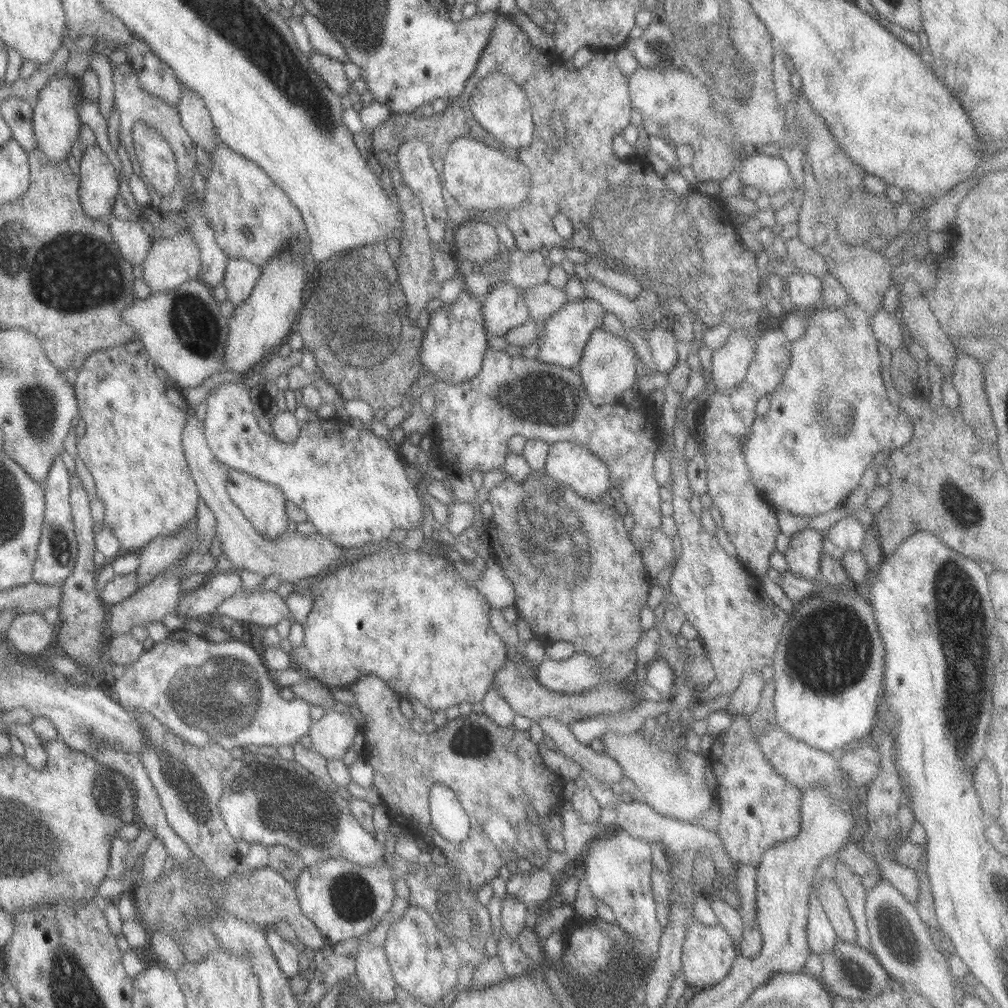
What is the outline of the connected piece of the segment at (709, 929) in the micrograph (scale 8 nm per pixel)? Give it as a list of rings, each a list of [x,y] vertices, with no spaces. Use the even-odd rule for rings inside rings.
[[[694,919],[687,922],[681,948],[679,973],[683,974],[684,981],[692,992],[717,984],[728,973],[731,962],[735,958],[731,936],[721,925],[705,926]]]

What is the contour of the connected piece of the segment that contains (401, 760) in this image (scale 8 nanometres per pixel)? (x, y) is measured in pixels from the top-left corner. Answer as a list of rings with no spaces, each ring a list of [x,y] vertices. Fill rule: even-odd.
[[[363,675],[347,687],[352,692],[355,706],[365,718],[361,727],[366,763],[373,769],[371,789],[377,790],[379,803],[386,806],[389,818],[394,822],[399,818],[407,818],[420,824],[421,830],[430,830],[428,815],[428,792],[433,784],[442,784],[455,792],[455,798],[468,816],[470,832],[479,838],[467,840],[467,862],[457,864],[463,868],[472,890],[478,890],[483,884],[490,884],[498,876],[501,866],[509,862],[526,860],[529,864],[539,867],[547,862],[549,853],[547,847],[547,832],[542,830],[542,822],[552,814],[552,808],[565,804],[562,795],[564,782],[556,774],[545,768],[539,756],[537,745],[531,742],[527,731],[518,731],[513,727],[500,727],[491,722],[483,713],[459,715],[448,719],[443,726],[426,734],[415,732],[410,727],[410,720],[399,711],[400,696],[389,689],[383,681],[371,675]],[[525,808],[534,809],[539,823],[527,819]]]

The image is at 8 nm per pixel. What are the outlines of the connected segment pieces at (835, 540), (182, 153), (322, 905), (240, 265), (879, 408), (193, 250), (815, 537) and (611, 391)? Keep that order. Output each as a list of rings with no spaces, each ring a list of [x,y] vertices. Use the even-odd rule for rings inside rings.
[[[844,516],[831,524],[825,532],[827,544],[831,547],[835,546],[841,554],[860,552],[866,528],[859,522],[859,519]]]
[[[127,63],[115,66],[112,68],[112,106],[115,106],[115,112],[117,112],[117,120],[119,120],[119,126],[117,126],[117,140],[125,148],[128,157],[132,160],[134,152],[132,149],[131,129],[136,122],[143,123],[149,128],[156,130],[157,134],[167,141],[172,153],[175,157],[176,169],[178,170],[178,188],[176,188],[171,194],[167,194],[167,197],[159,197],[159,194],[155,194],[151,203],[147,208],[158,212],[160,215],[167,212],[177,213],[187,203],[185,203],[186,192],[191,190],[190,179],[192,178],[193,169],[195,169],[195,149],[192,144],[189,135],[181,128],[180,118],[176,107],[168,105],[160,98],[145,92],[137,82],[136,74]]]
[[[383,856],[374,867],[363,868],[341,858],[318,858],[312,867],[304,867],[293,886],[301,915],[317,928],[329,944],[366,935],[389,913],[396,896]]]
[[[229,258],[222,276],[226,300],[233,306],[239,306],[255,286],[260,270],[242,258]]]
[[[848,303],[844,308],[826,308],[809,312],[810,316],[806,316],[805,320],[807,328],[797,340],[791,341],[790,361],[789,366],[783,371],[782,377],[773,390],[767,397],[769,399],[769,409],[763,416],[756,416],[751,424],[749,434],[744,440],[743,444],[743,459],[745,465],[749,469],[750,483],[758,490],[764,497],[764,500],[775,510],[781,512],[788,512],[793,516],[800,516],[801,518],[811,518],[816,515],[823,515],[829,510],[838,508],[846,496],[853,490],[858,490],[858,482],[862,478],[863,473],[871,465],[871,460],[877,452],[889,448],[890,450],[899,449],[909,442],[913,427],[911,427],[911,419],[909,416],[899,409],[899,406],[891,406],[889,403],[885,387],[883,387],[883,380],[881,379],[881,364],[878,355],[876,338],[871,334],[871,327],[869,326],[869,316],[862,310],[856,307],[856,304],[850,305]],[[805,434],[813,434],[817,436],[813,442],[805,442]]]
[[[179,230],[173,235],[153,241],[148,248],[147,256],[141,263],[142,281],[149,288],[150,294],[156,292],[167,292],[179,286],[182,282],[196,279],[200,260],[197,245],[193,242],[191,235],[186,230]]]
[[[805,528],[795,532],[784,548],[787,571],[802,579],[817,580],[824,545],[823,533],[815,529]]]
[[[608,328],[592,330],[586,346],[582,348],[580,361],[574,367],[589,403],[602,406],[620,401],[621,394],[630,389],[639,374],[635,364],[637,358],[626,337],[619,338]]]

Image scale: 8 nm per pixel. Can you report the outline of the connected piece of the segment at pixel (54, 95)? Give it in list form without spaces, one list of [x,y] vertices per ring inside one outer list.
[[[64,72],[64,76],[51,75],[39,89],[35,104],[32,106],[31,126],[34,134],[35,146],[43,153],[43,156],[50,164],[57,164],[58,162],[65,161],[69,155],[71,146],[76,144],[78,140],[78,132],[81,126],[77,111],[77,102],[79,100],[78,79],[77,77],[69,77],[69,75],[65,73],[66,72]]]

